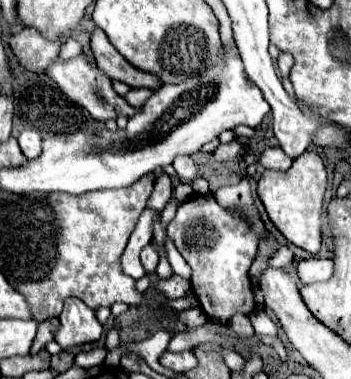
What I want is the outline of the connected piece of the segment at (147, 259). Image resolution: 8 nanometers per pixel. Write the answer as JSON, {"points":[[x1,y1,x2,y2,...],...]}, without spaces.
{"points":[[151,244,143,248,143,252,141,252,141,262,143,262,143,268,147,270,147,274,155,272,157,262,159,262,159,256,157,256,157,252,155,252,155,248,153,248]]}

